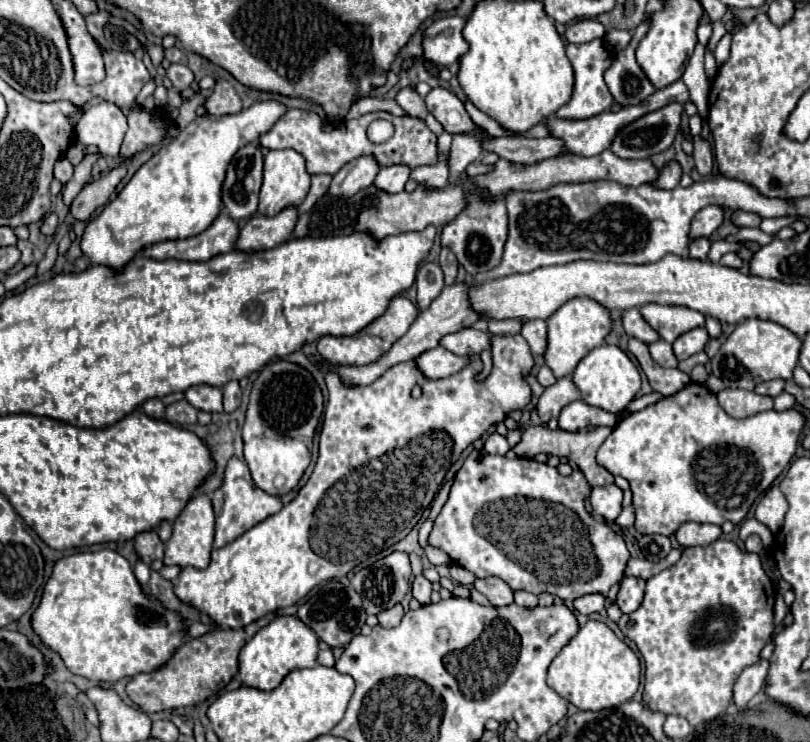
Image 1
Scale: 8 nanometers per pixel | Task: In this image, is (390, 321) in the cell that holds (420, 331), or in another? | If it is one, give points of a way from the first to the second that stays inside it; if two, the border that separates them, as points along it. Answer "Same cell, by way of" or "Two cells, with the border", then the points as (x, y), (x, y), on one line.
Two cells, with the border (360, 367), (372, 364), (379, 360), (383, 354), (386, 354), (391, 349), (391, 346), (409, 331), (411, 324), (419, 317), (420, 311)

